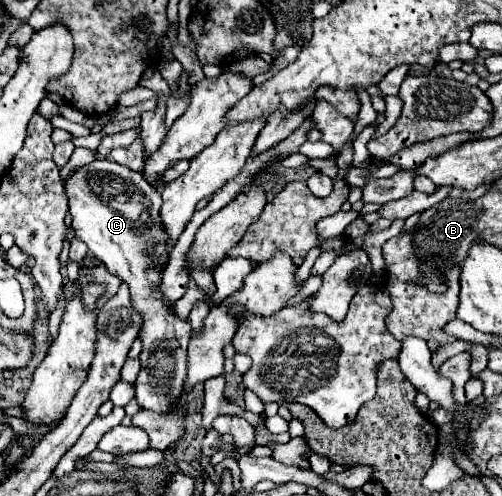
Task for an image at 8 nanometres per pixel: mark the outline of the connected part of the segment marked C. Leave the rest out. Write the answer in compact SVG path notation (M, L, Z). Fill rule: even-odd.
M102 159L80 167L64 183L72 229L82 239L90 253L94 253L106 269L130 287L134 309L142 315L142 327L138 339L142 341L140 373L134 383L138 405L156 413L170 411L174 401L182 393L186 379L186 347L190 339L190 323L174 313L172 303L164 301L162 295L162 271L154 271L158 261L146 255L146 243L162 239L160 221L160 191L146 183L142 173L130 171L114 161Z

